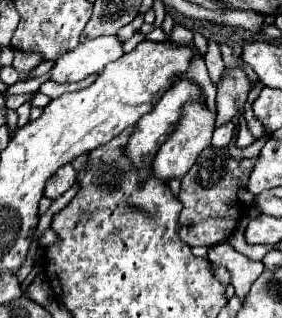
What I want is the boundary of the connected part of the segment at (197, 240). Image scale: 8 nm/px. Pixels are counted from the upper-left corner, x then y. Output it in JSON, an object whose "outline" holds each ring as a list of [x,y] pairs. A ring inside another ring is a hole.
{"outline":[[[208,146],[196,158],[194,166],[188,170],[186,178],[182,178],[182,190],[178,200],[182,202],[178,234],[188,246],[214,246],[228,240],[234,232],[236,218],[244,212],[242,202],[236,198],[236,188],[246,184],[246,178],[254,166],[256,158],[236,162],[232,160],[228,148]],[[234,200],[234,206],[232,206]]]}

